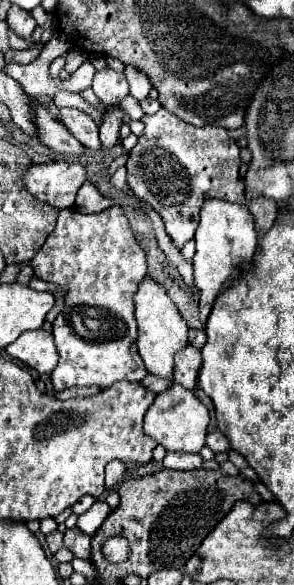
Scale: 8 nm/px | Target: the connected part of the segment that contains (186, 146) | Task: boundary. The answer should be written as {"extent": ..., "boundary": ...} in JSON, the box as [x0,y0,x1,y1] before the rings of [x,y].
{"extent":[127,108,277,246],"boundary":[[[165,108],[153,116],[143,116],[145,130],[139,142],[129,150],[127,182],[133,194],[147,202],[165,222],[165,230],[175,246],[183,246],[193,238],[199,224],[199,210],[207,198],[221,198],[229,202],[245,202],[255,216],[257,232],[269,230],[277,218],[273,200],[247,200],[245,186],[239,176],[239,146],[229,138],[225,128],[191,126]]]}

